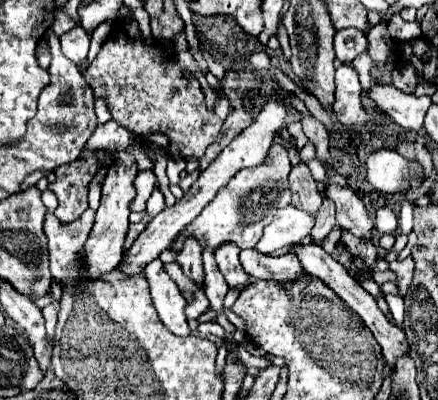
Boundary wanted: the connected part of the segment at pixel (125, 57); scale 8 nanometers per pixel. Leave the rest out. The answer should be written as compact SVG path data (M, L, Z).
M114 25L106 43L102 45L102 51L88 65L84 77L96 97L106 97L112 119L116 119L118 125L126 127L138 137L144 137L146 143L158 145L170 157L182 157L182 159L198 157L200 159L206 147L214 143L220 133L222 119L214 113L214 107L206 107L206 95L200 89L200 83L194 79L194 75L188 73L170 53L162 53L158 45L148 51L142 43L138 25Z

